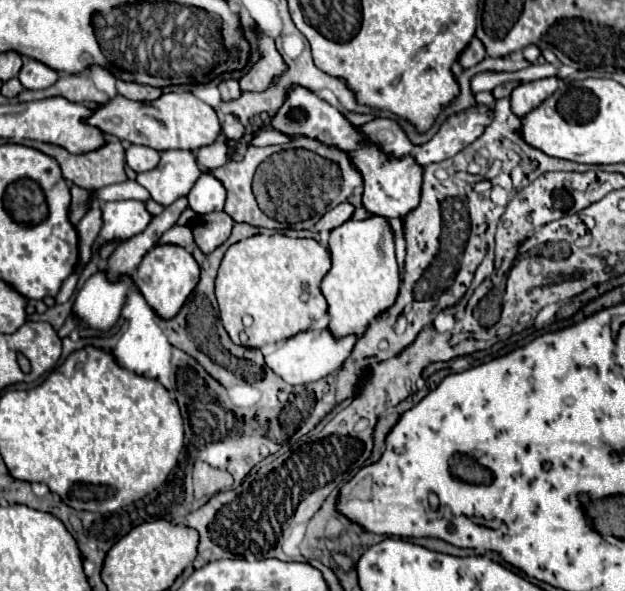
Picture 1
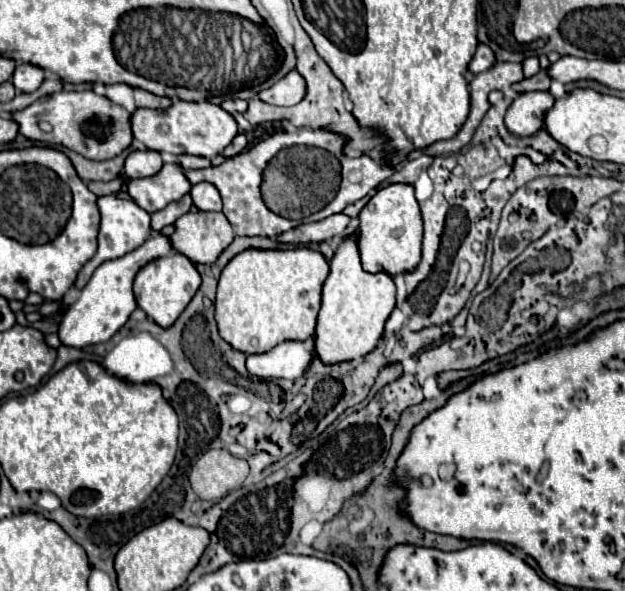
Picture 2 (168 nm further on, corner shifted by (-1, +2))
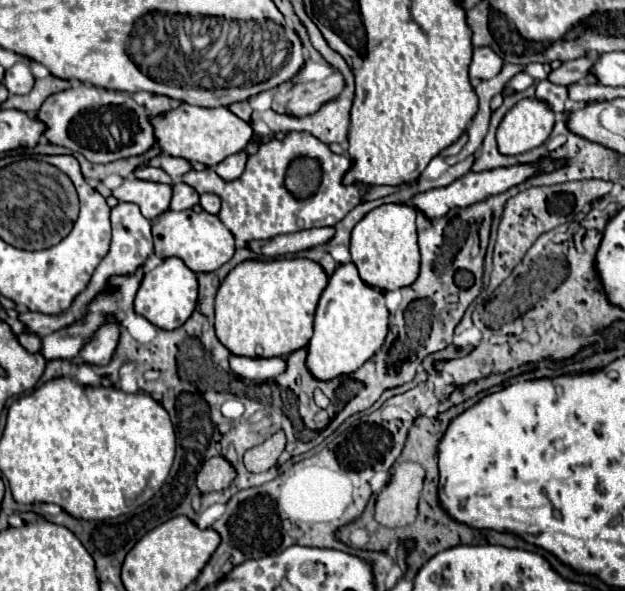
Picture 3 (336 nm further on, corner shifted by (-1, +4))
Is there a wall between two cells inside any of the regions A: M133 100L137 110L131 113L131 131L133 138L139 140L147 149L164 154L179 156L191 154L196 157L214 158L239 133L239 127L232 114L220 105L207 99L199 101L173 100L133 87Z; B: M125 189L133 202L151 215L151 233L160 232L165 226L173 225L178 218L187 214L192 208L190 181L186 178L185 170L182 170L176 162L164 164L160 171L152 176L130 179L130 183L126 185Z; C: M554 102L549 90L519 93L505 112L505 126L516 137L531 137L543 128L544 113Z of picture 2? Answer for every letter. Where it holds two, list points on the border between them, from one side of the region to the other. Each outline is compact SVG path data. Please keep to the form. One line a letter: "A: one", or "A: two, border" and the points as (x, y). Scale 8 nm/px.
A: two, border (174, 100), (169, 106), (164, 108), (137, 108)
B: two, border (189, 193), (186, 193), (176, 201), (168, 203), (151, 215)
C: one

